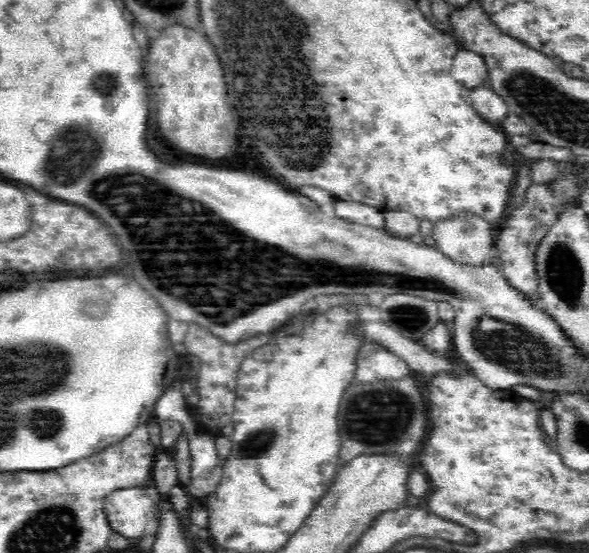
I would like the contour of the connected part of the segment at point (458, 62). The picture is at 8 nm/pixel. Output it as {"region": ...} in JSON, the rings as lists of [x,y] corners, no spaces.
{"region":[[[461,51],[452,58],[450,75],[457,86],[461,85],[465,90],[475,90],[479,86],[488,86],[487,69],[483,60],[477,54]]]}

